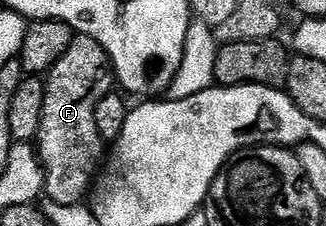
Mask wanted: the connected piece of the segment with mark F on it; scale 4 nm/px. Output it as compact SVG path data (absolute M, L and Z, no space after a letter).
M76 35L70 49L66 49L62 58L47 72L44 88L46 105L42 109L38 136L38 159L44 172L43 190L48 191L47 198L51 202L74 207L89 198L94 176L106 159L106 141L98 133L98 125L94 125L98 101L114 91L112 61L106 49L89 35Z

